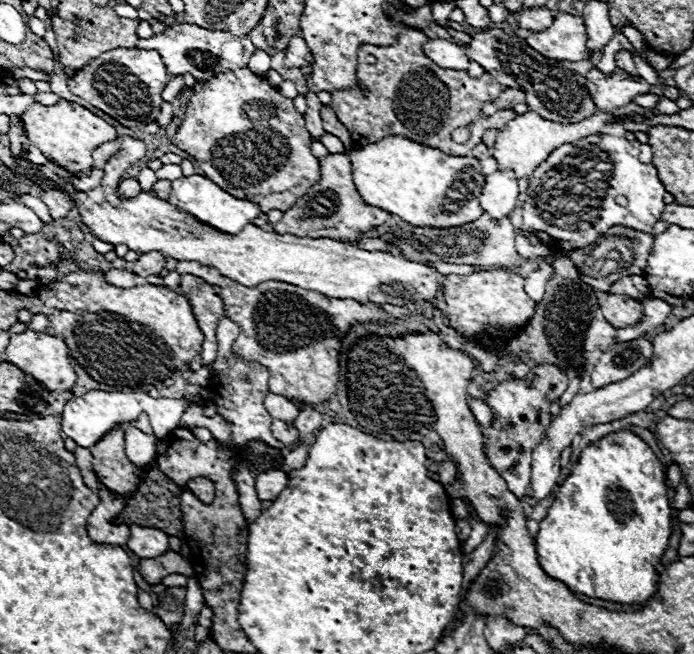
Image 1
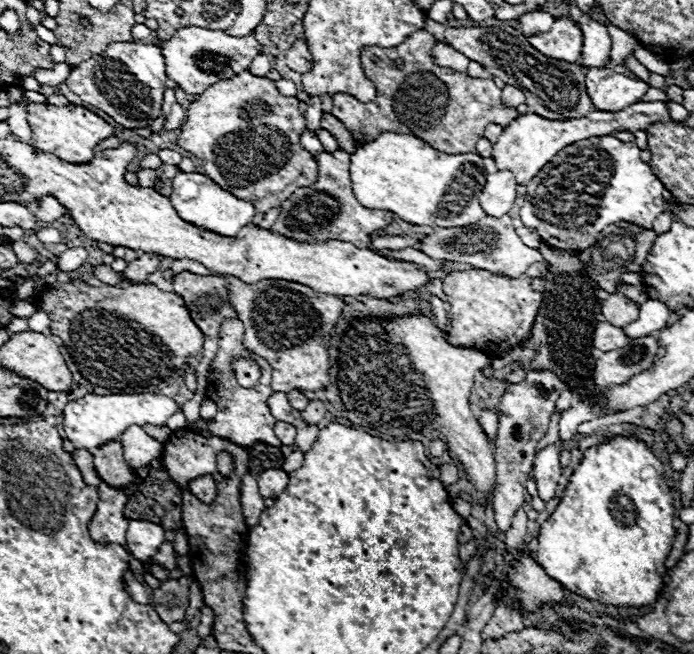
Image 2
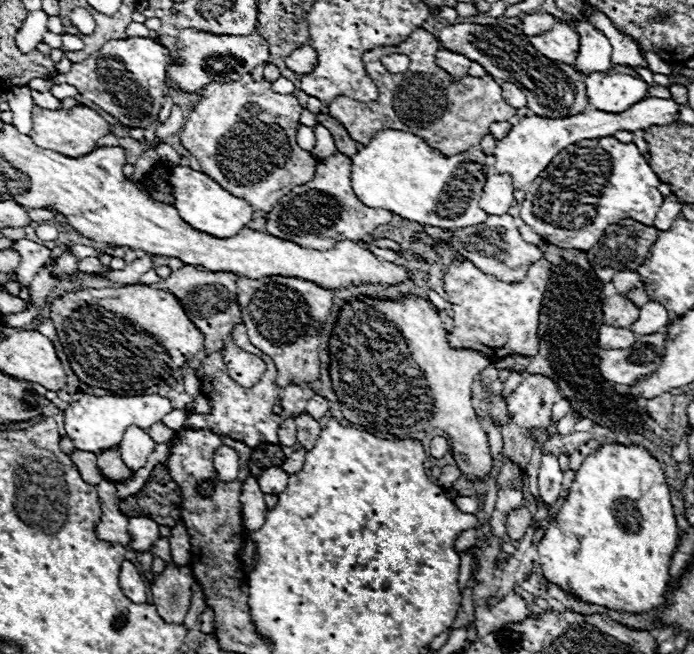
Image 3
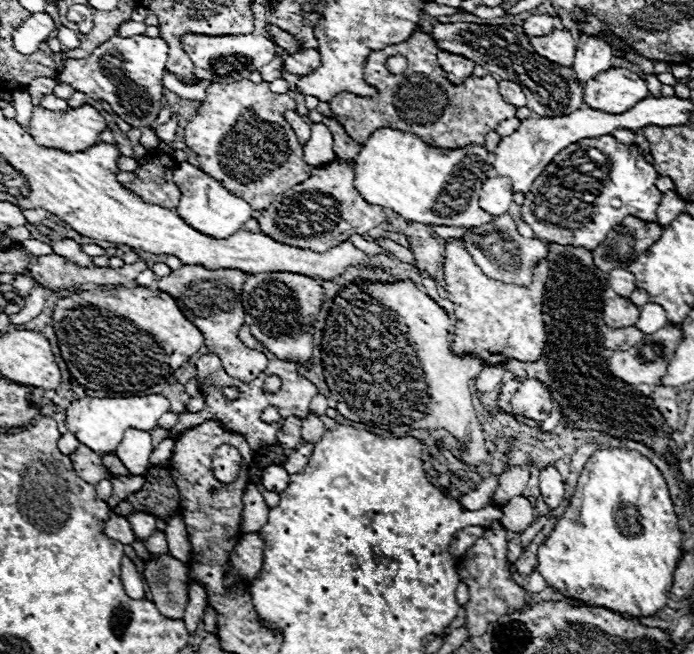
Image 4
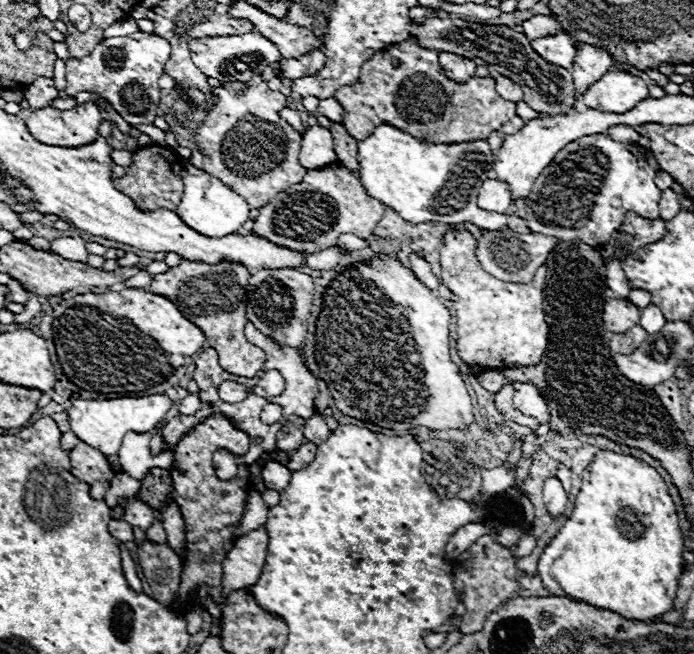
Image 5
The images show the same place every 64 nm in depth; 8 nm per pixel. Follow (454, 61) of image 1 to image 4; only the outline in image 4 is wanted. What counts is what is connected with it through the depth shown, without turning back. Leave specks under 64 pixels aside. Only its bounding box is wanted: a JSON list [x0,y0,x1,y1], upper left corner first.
[438,50,476,82]

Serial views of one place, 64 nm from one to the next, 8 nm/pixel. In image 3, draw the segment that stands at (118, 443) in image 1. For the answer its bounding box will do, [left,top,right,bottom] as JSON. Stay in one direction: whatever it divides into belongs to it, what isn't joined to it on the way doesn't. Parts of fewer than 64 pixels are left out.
[98,448,132,482]

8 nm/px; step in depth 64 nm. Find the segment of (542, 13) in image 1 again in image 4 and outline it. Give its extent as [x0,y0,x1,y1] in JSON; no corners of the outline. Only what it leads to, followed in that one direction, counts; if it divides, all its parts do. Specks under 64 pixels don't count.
[522,14,562,36]

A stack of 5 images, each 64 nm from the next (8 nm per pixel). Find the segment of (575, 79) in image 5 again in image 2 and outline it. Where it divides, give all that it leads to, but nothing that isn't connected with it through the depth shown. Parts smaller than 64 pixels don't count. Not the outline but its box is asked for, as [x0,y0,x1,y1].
[578,14,612,68]

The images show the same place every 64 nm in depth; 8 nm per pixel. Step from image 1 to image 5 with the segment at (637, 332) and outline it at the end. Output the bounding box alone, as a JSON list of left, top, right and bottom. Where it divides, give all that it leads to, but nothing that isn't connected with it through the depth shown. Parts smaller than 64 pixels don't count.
[640,304,666,334]

